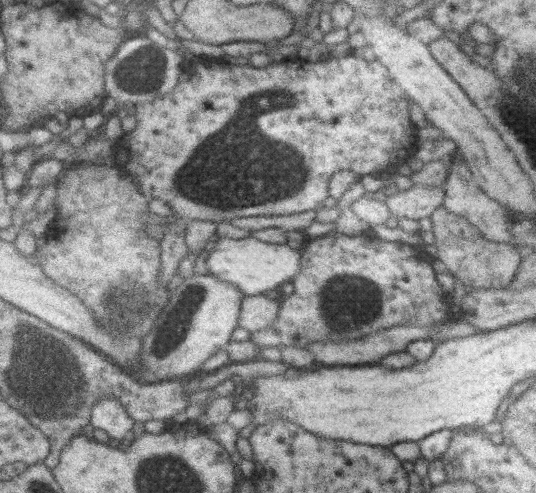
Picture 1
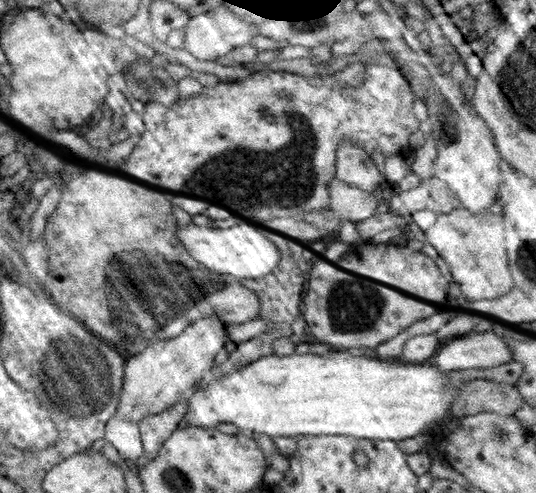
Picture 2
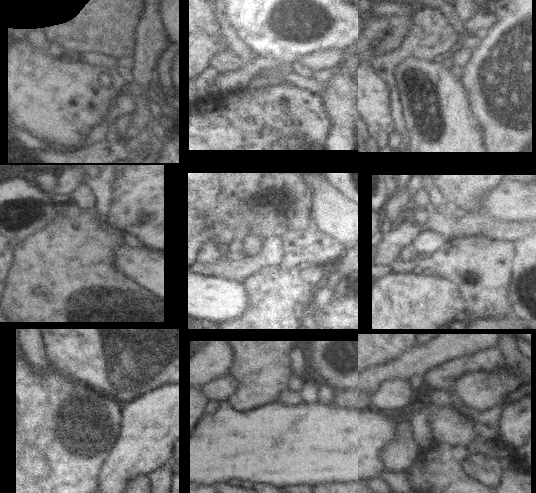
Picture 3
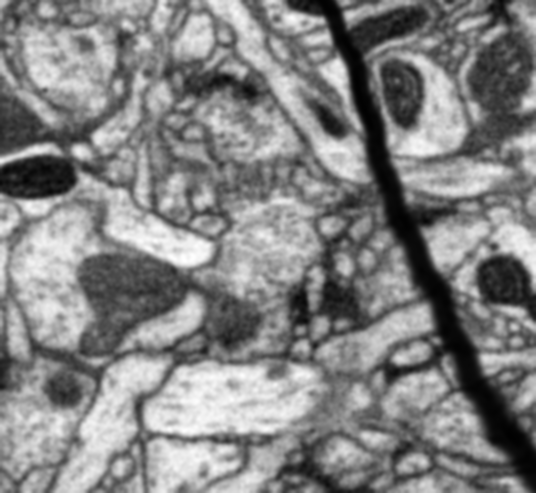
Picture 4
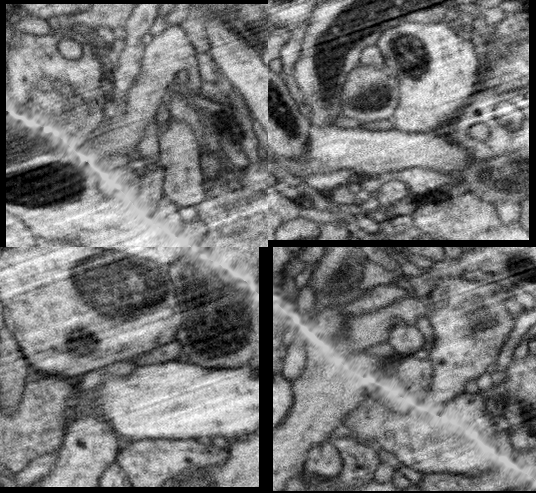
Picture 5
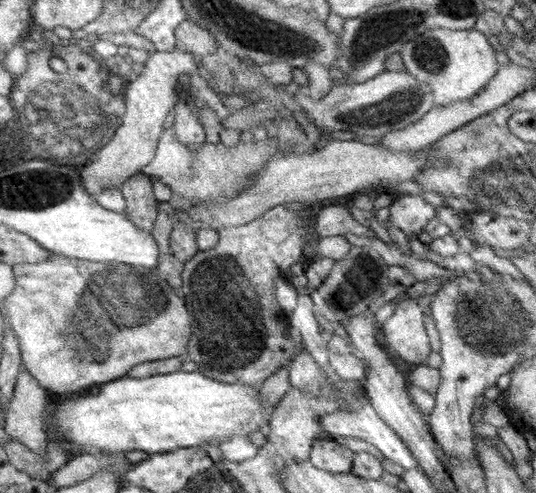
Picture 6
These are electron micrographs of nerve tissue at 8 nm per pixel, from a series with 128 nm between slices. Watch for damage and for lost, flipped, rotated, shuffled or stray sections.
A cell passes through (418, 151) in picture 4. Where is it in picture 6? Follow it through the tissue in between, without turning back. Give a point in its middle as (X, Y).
(456, 65)

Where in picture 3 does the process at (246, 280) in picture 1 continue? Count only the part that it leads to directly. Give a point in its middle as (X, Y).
(213, 299)

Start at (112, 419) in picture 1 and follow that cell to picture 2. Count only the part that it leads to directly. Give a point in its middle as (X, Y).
(126, 436)

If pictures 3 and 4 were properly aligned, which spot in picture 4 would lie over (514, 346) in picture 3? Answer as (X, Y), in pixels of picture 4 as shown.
(484, 333)

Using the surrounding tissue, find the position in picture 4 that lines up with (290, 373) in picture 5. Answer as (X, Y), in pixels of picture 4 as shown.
(298, 363)

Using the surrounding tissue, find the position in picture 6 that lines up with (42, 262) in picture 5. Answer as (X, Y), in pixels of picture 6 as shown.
(56, 274)

